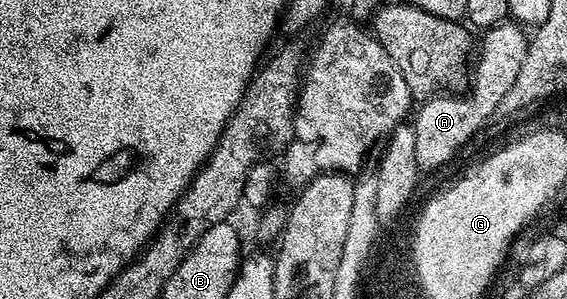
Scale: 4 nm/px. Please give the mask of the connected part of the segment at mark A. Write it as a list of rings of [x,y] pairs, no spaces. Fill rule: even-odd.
[[[506,20],[484,31],[480,37],[475,65],[471,70],[471,81],[467,86],[469,94],[454,96],[449,92],[438,93],[434,97],[424,99],[412,115],[415,160],[421,172],[437,172],[442,169],[440,166],[447,165],[449,161],[452,163],[457,157],[459,148],[463,148],[463,144],[467,144],[469,139],[475,136],[475,132],[482,130],[485,123],[493,117],[495,108],[499,108],[499,100],[507,96],[511,84],[515,84],[515,76],[519,76],[523,56],[527,56],[529,47],[526,31],[517,22]]]

